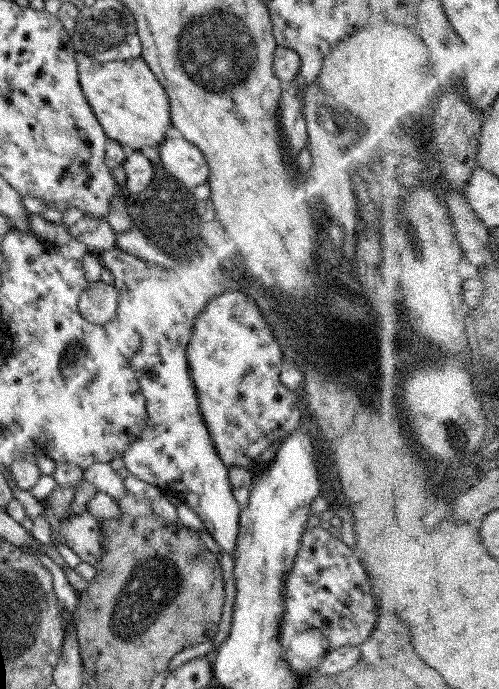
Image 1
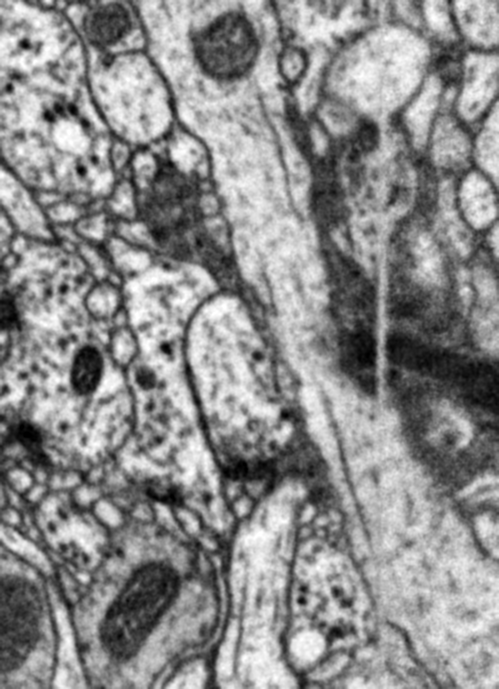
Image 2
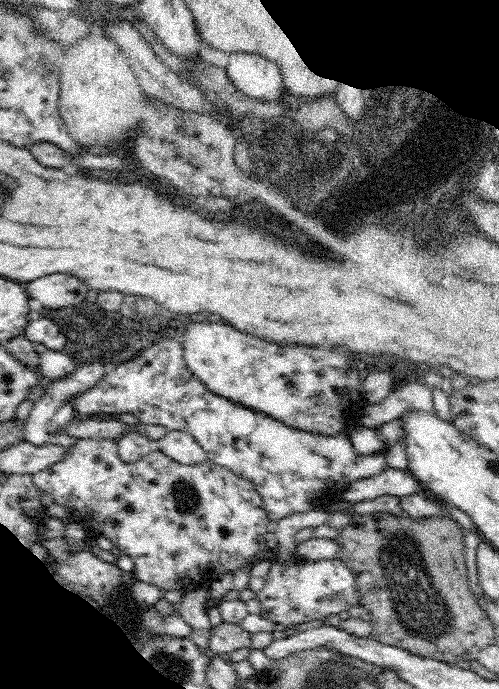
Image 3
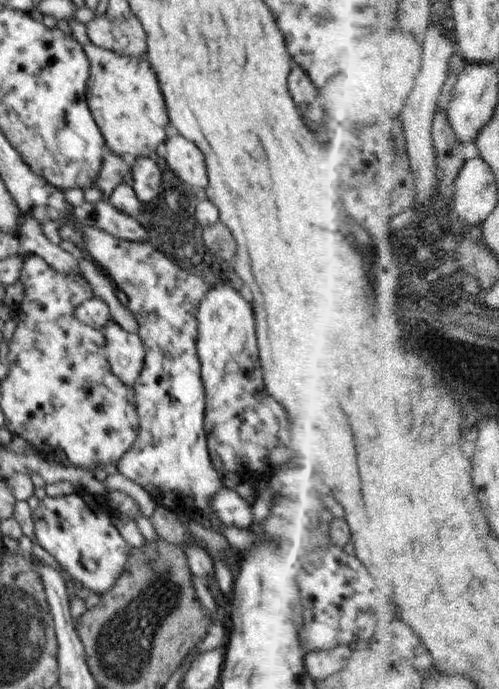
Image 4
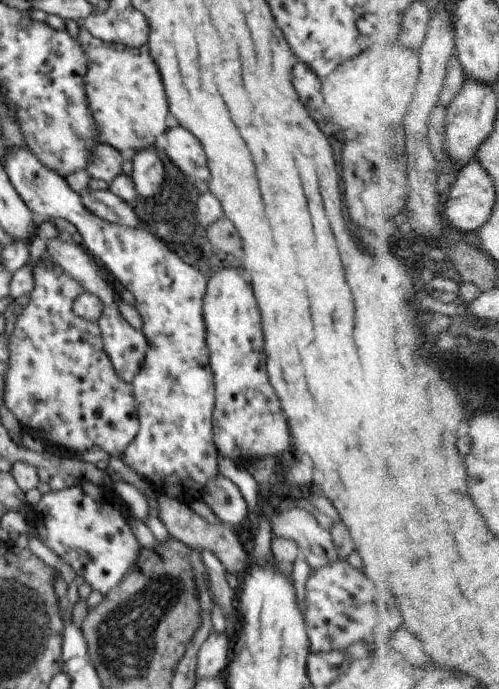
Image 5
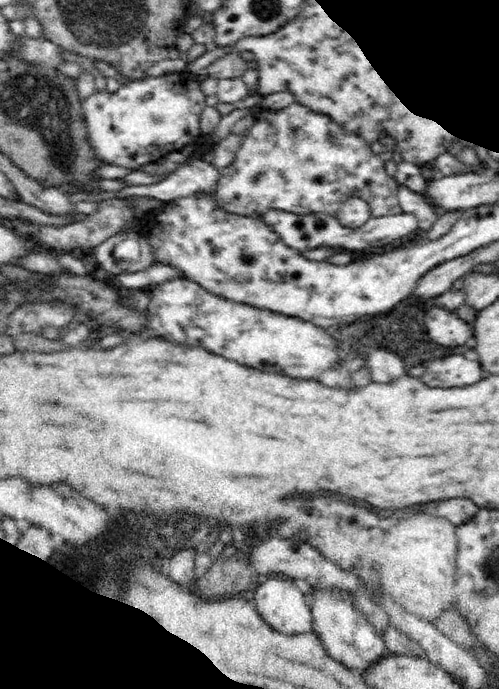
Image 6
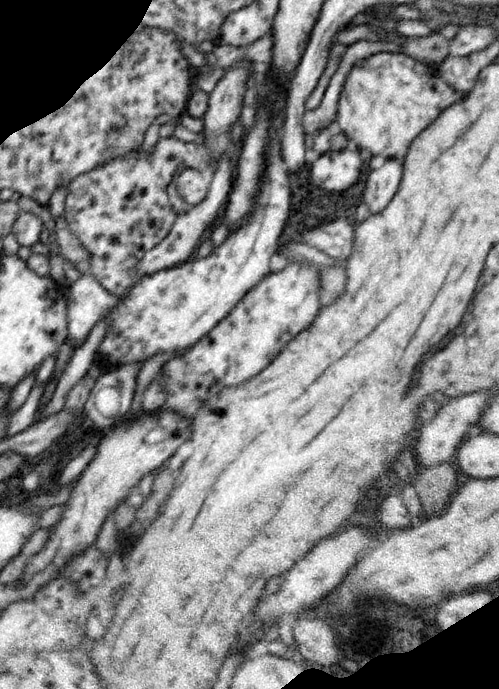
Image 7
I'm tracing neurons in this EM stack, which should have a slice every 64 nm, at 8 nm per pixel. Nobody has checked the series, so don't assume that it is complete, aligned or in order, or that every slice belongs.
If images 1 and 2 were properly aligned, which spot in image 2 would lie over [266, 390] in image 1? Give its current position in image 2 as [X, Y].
[260, 395]

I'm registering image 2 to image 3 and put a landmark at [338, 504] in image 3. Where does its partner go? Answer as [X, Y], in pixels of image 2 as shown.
[166, 507]

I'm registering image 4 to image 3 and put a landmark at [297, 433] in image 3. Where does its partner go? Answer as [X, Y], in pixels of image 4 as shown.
[201, 441]

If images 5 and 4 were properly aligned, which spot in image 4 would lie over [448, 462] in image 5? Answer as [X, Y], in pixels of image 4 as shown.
[449, 454]

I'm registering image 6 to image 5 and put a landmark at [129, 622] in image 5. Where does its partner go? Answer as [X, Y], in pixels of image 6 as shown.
[54, 114]

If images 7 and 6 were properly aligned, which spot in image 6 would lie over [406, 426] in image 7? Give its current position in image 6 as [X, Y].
[263, 520]

